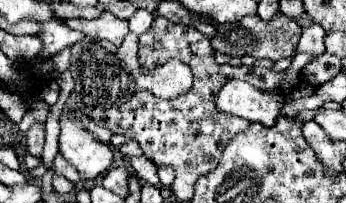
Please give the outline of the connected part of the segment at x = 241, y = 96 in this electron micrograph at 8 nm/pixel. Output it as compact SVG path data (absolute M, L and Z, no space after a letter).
M230 79L218 93L218 111L272 127L280 115L286 97L280 91L262 91L254 85Z

